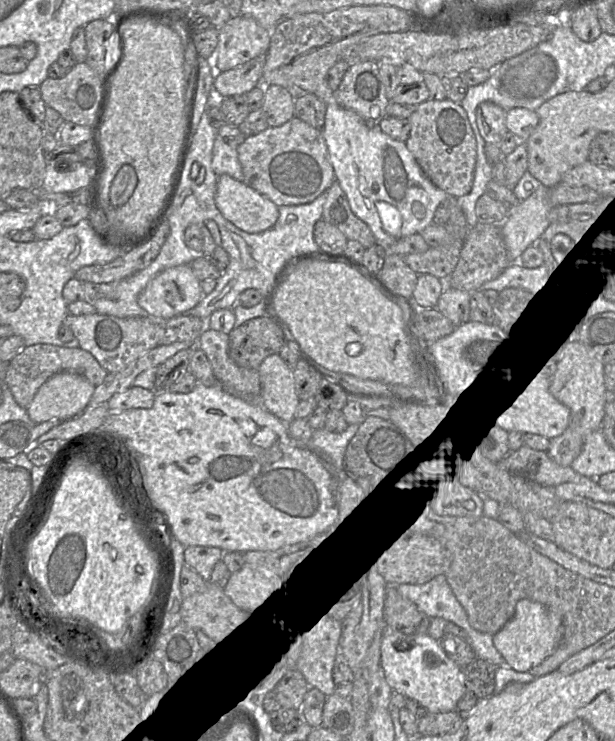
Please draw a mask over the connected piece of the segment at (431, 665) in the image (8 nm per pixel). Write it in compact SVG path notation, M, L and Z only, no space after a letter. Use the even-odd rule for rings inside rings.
M385 628L381 644L381 664L385 679L391 689L405 695L407 698L417 700L430 713L456 711L458 701L467 692L462 668L453 662L440 646L440 641L424 634L404 634L395 629Z

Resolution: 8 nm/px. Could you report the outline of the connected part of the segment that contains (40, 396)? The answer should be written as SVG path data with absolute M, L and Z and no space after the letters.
M75 372L56 373L38 389L27 407L29 417L35 423L73 418L87 408L95 387Z

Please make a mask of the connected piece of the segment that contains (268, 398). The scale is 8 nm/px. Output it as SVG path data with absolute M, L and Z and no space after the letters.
M273 354L262 361L258 373L264 408L282 422L291 422L300 402L292 369L279 354Z

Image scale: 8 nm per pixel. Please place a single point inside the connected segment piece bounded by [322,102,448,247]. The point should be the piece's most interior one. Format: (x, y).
(385, 187)

